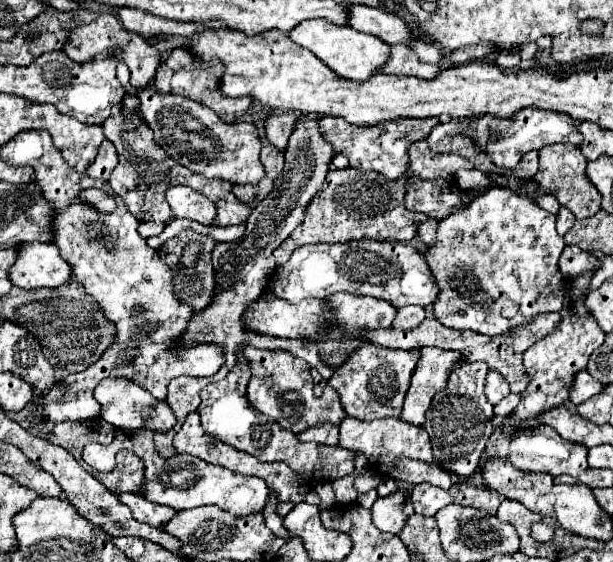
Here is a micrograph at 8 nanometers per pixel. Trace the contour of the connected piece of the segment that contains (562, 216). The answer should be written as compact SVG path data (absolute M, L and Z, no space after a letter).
M561 207L556 215L556 230L563 236L571 229L576 219L574 215L565 207Z

